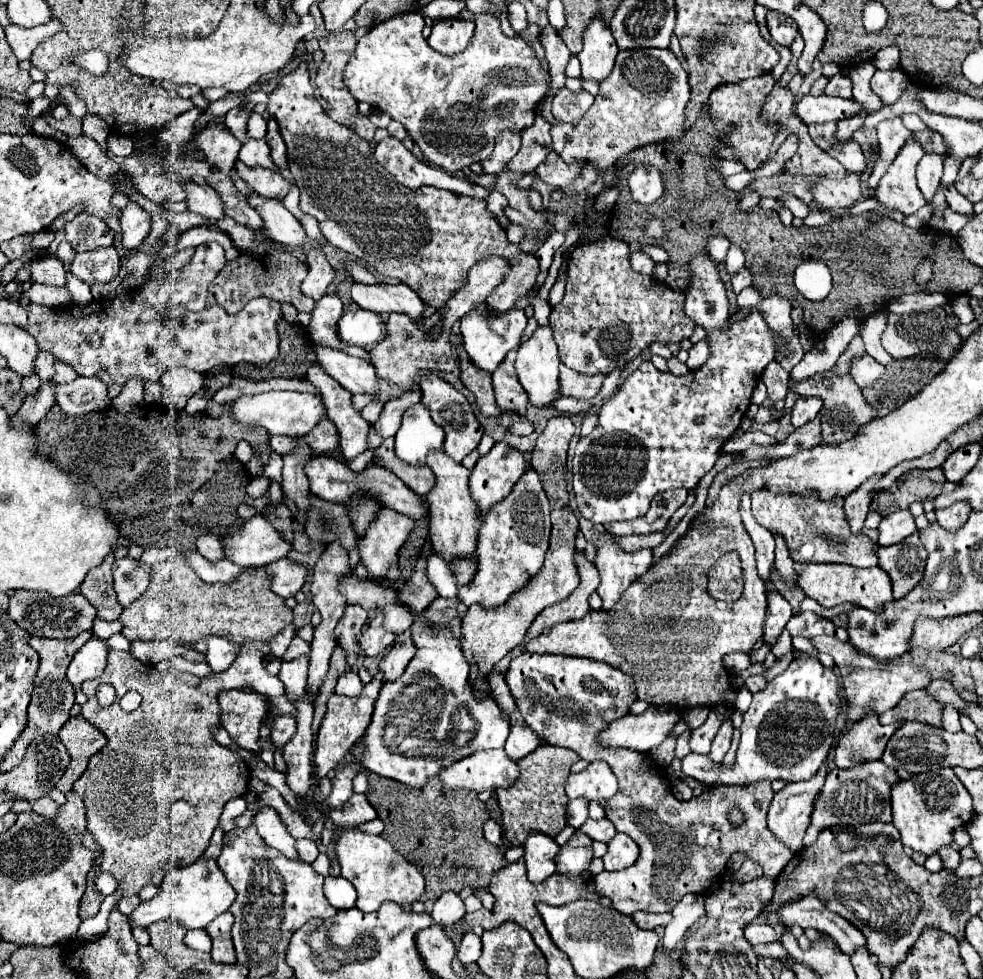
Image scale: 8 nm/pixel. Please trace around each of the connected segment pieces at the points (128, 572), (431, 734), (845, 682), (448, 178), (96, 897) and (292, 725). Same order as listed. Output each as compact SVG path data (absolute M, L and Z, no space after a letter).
M121 558L113 564L113 588L117 592L117 602L127 608L137 600L149 586L149 568L133 558Z
M439 596L421 614L429 624L437 624L437 632L425 632L421 624L409 628L417 652L403 676L381 688L373 720L363 736L365 752L359 758L373 774L397 780L409 788L423 788L431 776L437 776L455 760L471 756L471 752L503 748L511 728L489 696L481 702L473 698L467 684L469 666L451 632L457 604Z
M813 636L811 644L819 650L819 652L827 652L833 656L835 660L835 672L841 676L841 692L843 692L843 700L847 702L847 720L843 724L841 730L837 730L837 736L841 736L841 732L847 732L857 720L861 720L861 716L865 716L865 712L877 712L883 714L889 708L895 708L895 704L909 692L909 690L921 690L925 686L929 686L931 680L931 672L925 666L917 666L917 664L907 664L907 662L899 662L899 664L891 664L891 662L875 662L869 656L861 656L859 652L855 652L847 642L839 642L835 636Z
M387 136L383 138L377 148L375 148L375 160L391 174L395 176L397 182L403 186L417 190L419 186L437 186L445 188L457 194L467 194L467 196L479 196L486 199L489 196L489 190L467 182L463 178L445 174L439 168L433 168L421 160L417 160L399 140Z
M93 866L87 874L87 890L85 890L85 894L81 898L81 906L79 906L79 918L81 920L95 916L99 912L99 906L101 906L103 898L105 898L103 894L99 894L95 890L95 876L97 876L97 866Z
M281 715L274 718L270 737L276 747L284 746L296 732L296 719L291 715Z

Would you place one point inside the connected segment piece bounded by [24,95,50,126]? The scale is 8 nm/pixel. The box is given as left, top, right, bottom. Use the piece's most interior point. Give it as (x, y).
(38, 105)

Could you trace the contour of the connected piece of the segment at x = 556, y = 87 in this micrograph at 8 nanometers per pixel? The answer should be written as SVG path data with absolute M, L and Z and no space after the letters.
M545 26L541 30L539 38L541 38L541 44L545 48L545 58L549 62L549 72L551 72L551 88L549 88L549 94L545 96L543 104L537 108L537 114L543 114L543 106L545 106L547 98L549 96L555 96L565 86L565 66L567 66L567 62L571 58L571 52L565 46L565 42L561 40L561 36L551 26Z

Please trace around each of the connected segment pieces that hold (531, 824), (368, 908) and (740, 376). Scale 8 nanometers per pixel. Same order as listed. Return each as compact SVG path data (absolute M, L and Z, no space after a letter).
M543 744L529 756L525 756L519 762L521 776L519 780L507 788L507 790L495 790L501 812L503 812L503 832L511 846L523 846L529 832L541 832L551 838L555 838L567 824L565 820L565 806L569 798L565 796L565 780L569 776L571 764L579 760L575 752L569 748L563 748L565 756L561 754L561 748Z
M345 828L335 842L337 858L341 864L341 876L347 878L357 890L357 908L363 912L375 912L383 902L391 900L401 906L409 906L423 894L423 874L417 872L387 840L381 836L363 834L353 828Z
M753 312L749 314L747 318L739 320L739 322L733 322L733 326L729 330L715 330L709 334L709 344L711 344L711 356L707 360L707 364L703 364L701 368L697 370L691 370L687 376L673 376L671 372L661 372L657 370L651 362L641 362L641 366L629 374L625 378L625 382L619 386L619 390L615 392L615 396L611 396L599 410L599 424L595 426L595 430L581 438L579 444L577 444L577 450L575 450L575 456L573 456L573 492L575 492L575 498L577 498L577 506L579 506L579 512L587 518L587 520L593 520L593 522L599 522L599 524L605 524L605 522L615 522L615 520L633 520L633 518L639 518L643 516L649 506L651 506L651 500L661 494L661 492L667 492L667 490L675 490L675 488L695 488L699 484L699 480L713 468L713 464L717 462L719 458L719 450L721 446L735 434L735 430L739 428L749 404L751 404L751 394L753 394L753 388L757 386L759 378L761 378L761 372L765 370L765 366L775 358L775 336L769 332L765 320L761 318L759 312Z

